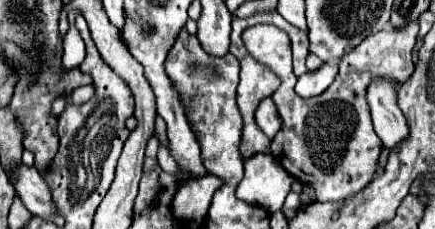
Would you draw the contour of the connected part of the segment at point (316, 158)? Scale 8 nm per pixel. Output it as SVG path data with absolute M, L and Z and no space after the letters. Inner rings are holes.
M411 21L405 27L385 27L383 31L363 39L359 47L353 47L341 57L339 73L327 91L309 99L301 99L293 89L295 75L291 71L291 43L287 33L273 25L255 25L243 31L247 53L257 63L263 63L267 69L275 71L275 75L281 79L279 89L273 93L273 103L277 105L281 117L281 129L271 141L271 153L287 173L291 173L303 185L315 189L315 201L343 201L359 193L373 179L383 143L373 131L365 89L369 81L379 75L391 77L397 83L411 77L415 69L411 53L417 41L417 23L419 21Z

